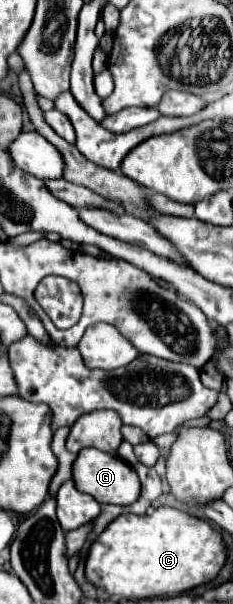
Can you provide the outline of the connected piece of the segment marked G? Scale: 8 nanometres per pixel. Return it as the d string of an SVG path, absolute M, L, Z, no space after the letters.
M83 449L79 451L73 463L73 481L79 491L95 497L99 503L113 503L113 505L131 505L141 495L141 483L131 465L127 465L121 457L103 453L99 449Z

